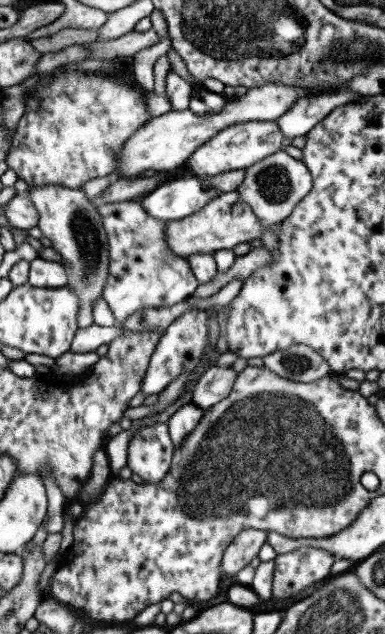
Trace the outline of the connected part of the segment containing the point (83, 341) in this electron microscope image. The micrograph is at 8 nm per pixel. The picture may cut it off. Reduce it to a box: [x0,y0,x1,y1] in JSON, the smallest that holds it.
[69,324,122,353]

